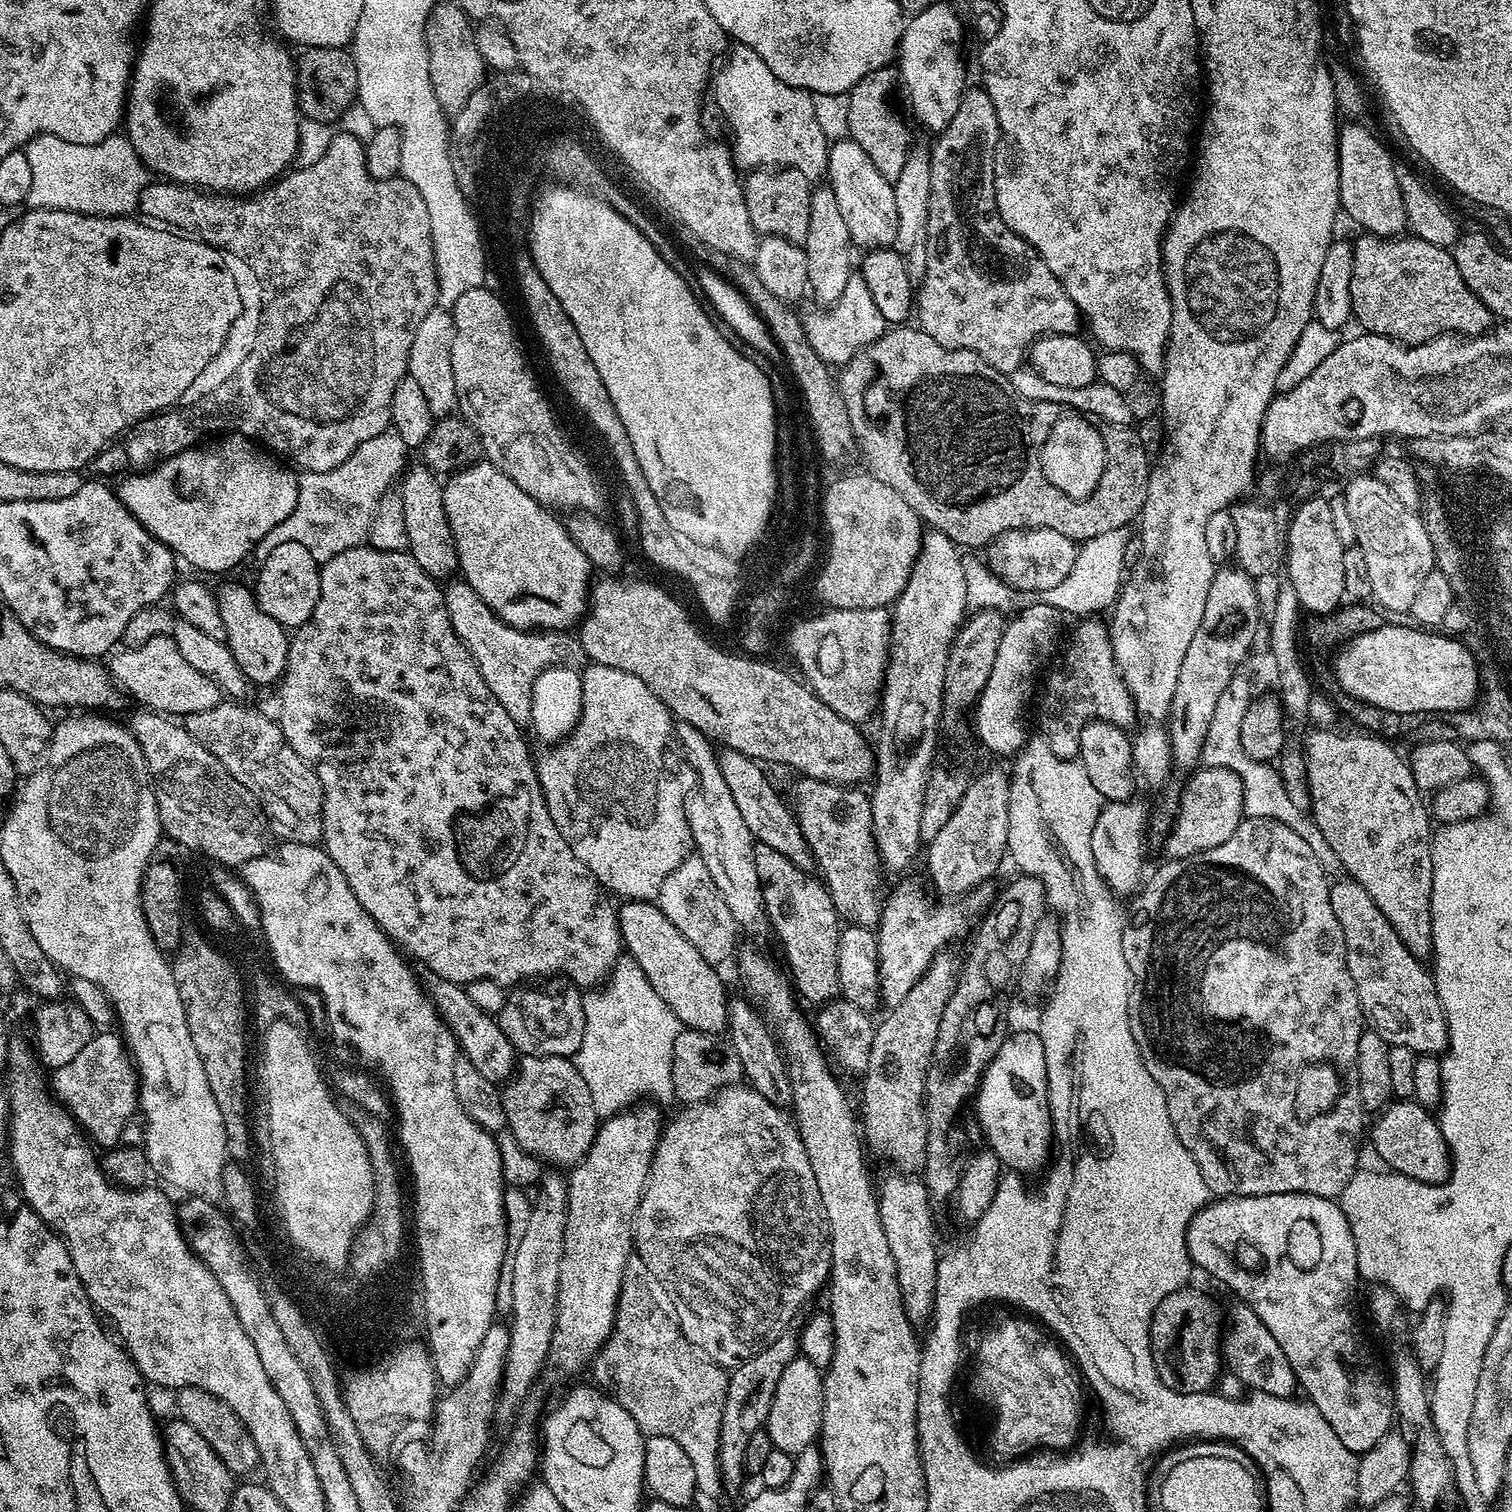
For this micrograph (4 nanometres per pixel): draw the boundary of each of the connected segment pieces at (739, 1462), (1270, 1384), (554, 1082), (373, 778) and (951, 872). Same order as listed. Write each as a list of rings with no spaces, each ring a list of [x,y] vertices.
[[[789,1330],[778,1334],[766,1350],[754,1354],[746,1362],[731,1369],[726,1386],[726,1402],[722,1406],[722,1422],[720,1423],[720,1445],[718,1446],[718,1462],[720,1463],[720,1482],[725,1493],[736,1496],[744,1484],[746,1471],[746,1444],[751,1437],[763,1429],[768,1423],[770,1402],[774,1402],[774,1390],[778,1390],[778,1378],[782,1378],[782,1370],[790,1366],[790,1362],[800,1351],[800,1338],[795,1331]]]
[[[1243,1302],[1233,1303],[1232,1313],[1226,1316],[1226,1331],[1222,1336],[1222,1358],[1227,1367],[1252,1392],[1269,1392],[1275,1396],[1291,1397],[1297,1391],[1296,1375],[1282,1354],[1282,1346],[1274,1342],[1274,1334]]]
[[[521,1055],[518,1060],[518,1071],[513,1075],[512,1079],[507,1081],[502,1088],[502,1097],[504,1102],[505,1114],[508,1119],[507,1131],[512,1132],[514,1138],[517,1139],[518,1146],[522,1150],[529,1152],[532,1156],[536,1157],[541,1162],[552,1163],[552,1166],[560,1166],[556,1164],[568,1164],[579,1162],[586,1153],[592,1148],[592,1143],[596,1137],[596,1129],[598,1127],[598,1117],[594,1110],[594,1098],[590,1098],[590,1086],[586,1086],[582,1074],[578,1074],[575,1063],[567,1056],[525,1056]]]
[[[361,546],[350,550],[342,550],[342,554],[334,554],[334,558],[323,561],[320,570],[320,597],[314,606],[314,614],[310,614],[307,622],[301,628],[295,629],[291,633],[288,641],[286,670],[279,681],[279,688],[280,716],[278,715],[278,723],[284,735],[284,743],[289,744],[307,764],[312,766],[318,774],[318,782],[322,782],[322,790],[324,791],[324,801],[322,802],[322,830],[324,831],[322,847],[334,862],[334,866],[338,866],[338,870],[342,870],[342,874],[346,878],[354,898],[358,898],[358,902],[368,911],[369,916],[373,916],[376,919],[378,927],[388,935],[388,939],[393,944],[406,950],[406,952],[408,948],[409,953],[407,952],[407,955],[421,960],[429,968],[427,971],[431,975],[441,976],[461,986],[473,984],[475,980],[492,980],[495,984],[501,986],[520,986],[525,982],[535,981],[532,980],[535,976],[569,976],[578,987],[584,988],[583,990],[592,990],[612,973],[612,967],[616,965],[617,960],[622,955],[620,918],[617,905],[615,903],[612,905],[608,901],[610,899],[609,893],[596,881],[594,874],[590,874],[590,870],[586,866],[582,866],[582,861],[575,856],[574,850],[570,850],[566,838],[558,830],[558,826],[548,809],[548,804],[544,800],[544,794],[540,790],[540,779],[536,776],[534,756],[528,753],[528,744],[524,741],[523,734],[520,733],[523,732],[521,725],[516,724],[514,718],[510,718],[510,714],[506,714],[506,710],[502,710],[498,698],[494,698],[490,686],[486,686],[486,682],[482,678],[482,674],[478,670],[470,650],[458,638],[458,634],[450,622],[450,614],[446,610],[446,602],[444,601],[444,588],[432,577],[424,573],[422,566],[418,566],[418,562],[414,562],[411,552],[407,550],[387,552],[371,546]]]
[[[992,768],[971,779],[966,792],[954,808],[946,826],[927,845],[926,862],[935,888],[946,898],[962,896],[982,883],[987,883],[1000,860],[1005,859],[1009,836],[1009,782],[1007,771]]]

